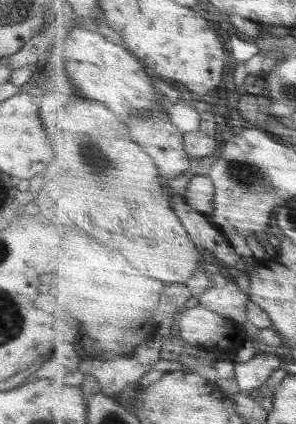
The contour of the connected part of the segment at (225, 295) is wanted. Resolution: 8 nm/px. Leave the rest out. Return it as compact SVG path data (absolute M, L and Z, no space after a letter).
M236 282L236 286L223 286L219 288L212 284L195 302L206 305L225 317L246 322L250 320L247 304L250 304L251 301L249 290L240 288L238 282Z

